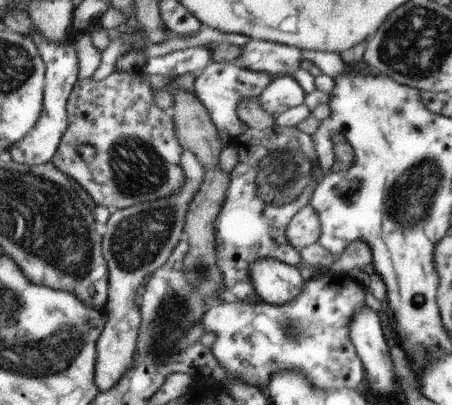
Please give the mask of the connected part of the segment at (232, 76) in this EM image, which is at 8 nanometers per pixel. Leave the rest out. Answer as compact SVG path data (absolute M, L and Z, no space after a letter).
M212 60L207 65L207 69L196 76L193 87L194 93L211 113L218 129L236 141L237 137L249 128L249 125L243 122L237 113L239 103L243 99L259 97L273 80L274 77L269 73L256 72L244 68L239 63L223 63Z

